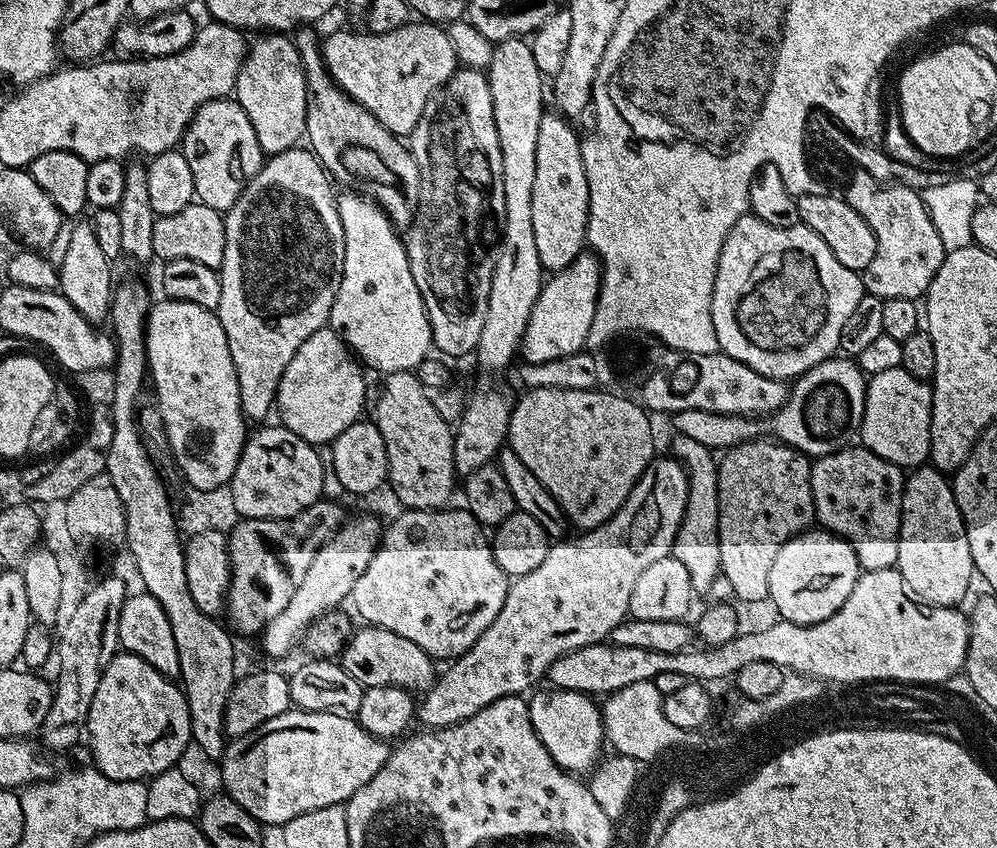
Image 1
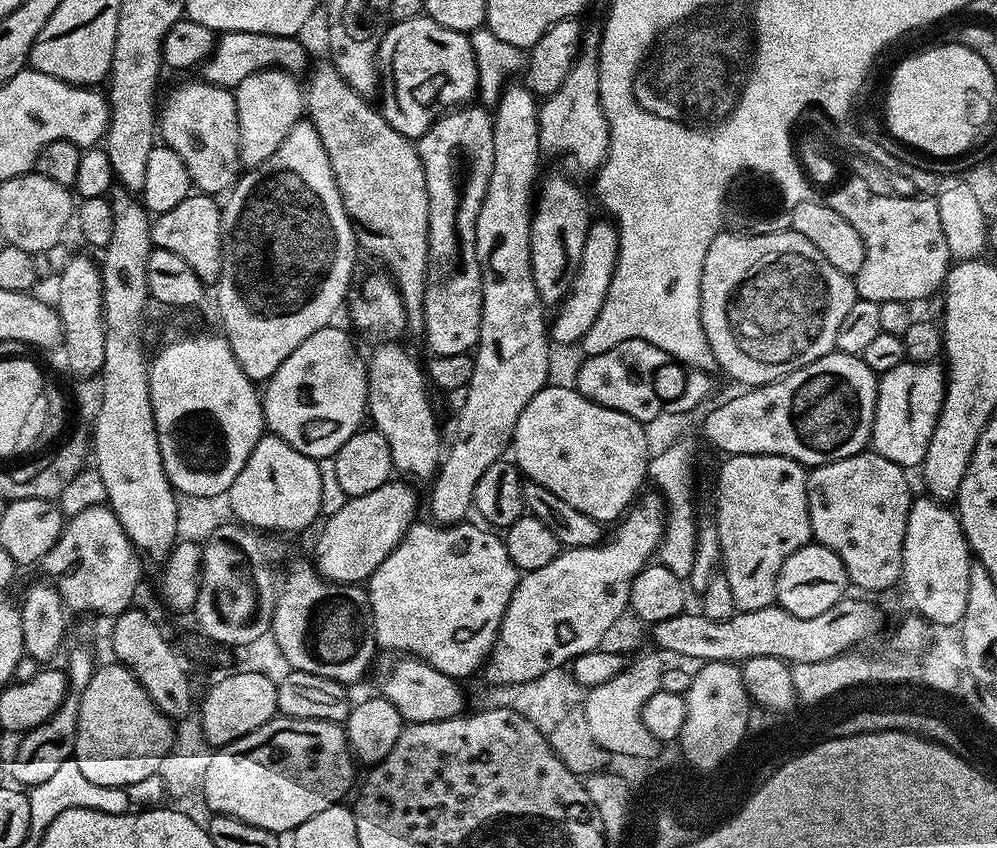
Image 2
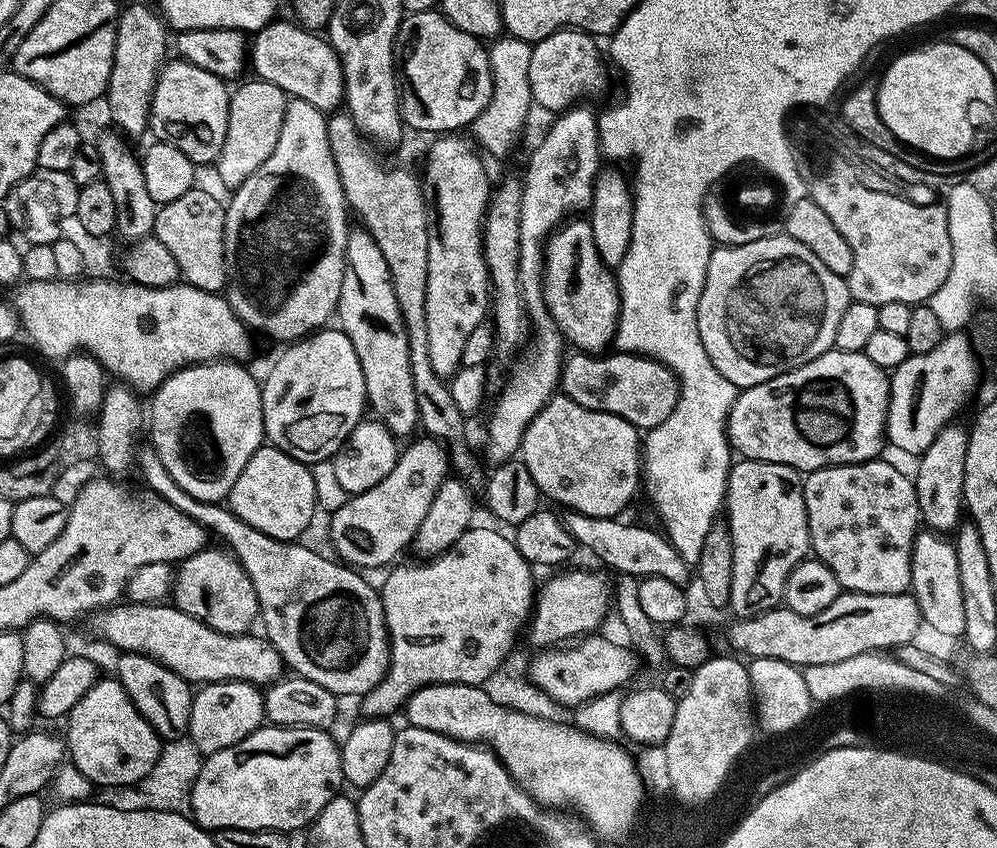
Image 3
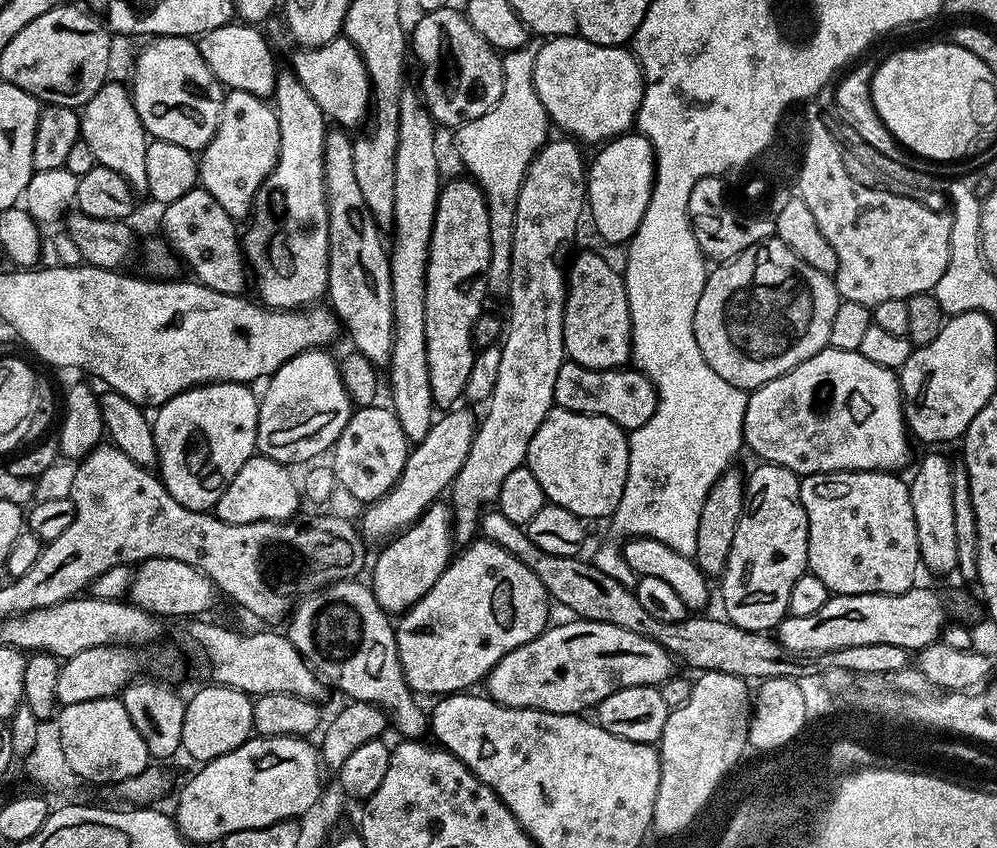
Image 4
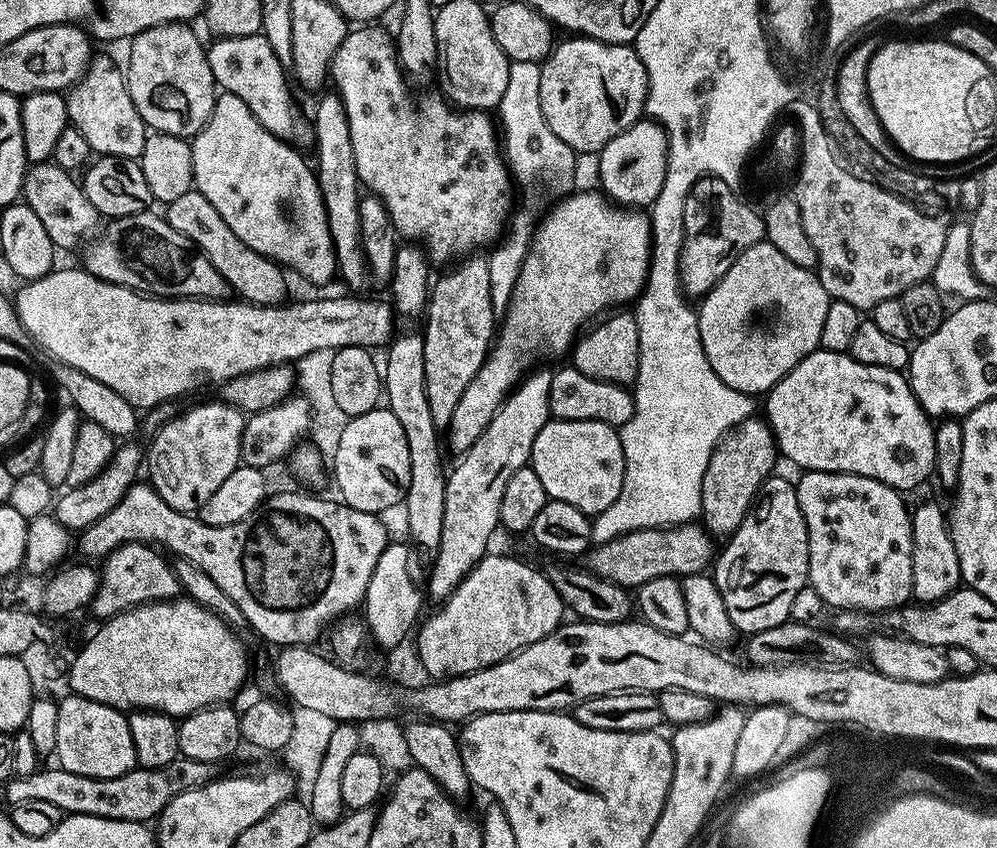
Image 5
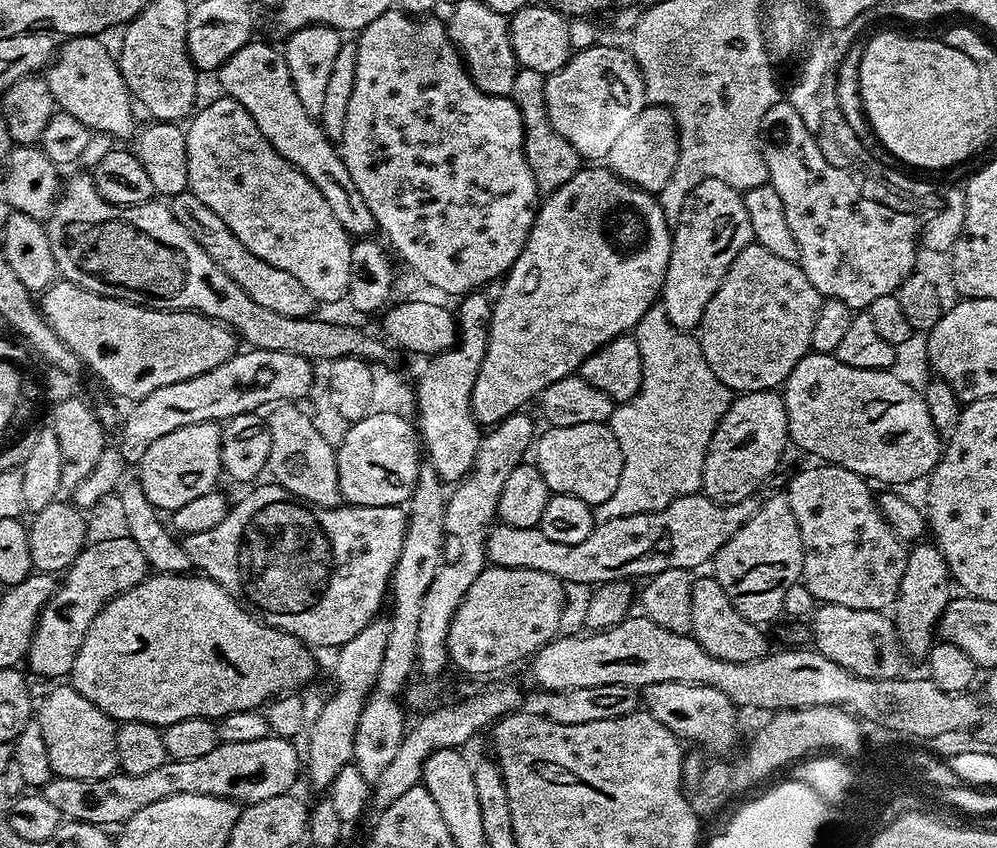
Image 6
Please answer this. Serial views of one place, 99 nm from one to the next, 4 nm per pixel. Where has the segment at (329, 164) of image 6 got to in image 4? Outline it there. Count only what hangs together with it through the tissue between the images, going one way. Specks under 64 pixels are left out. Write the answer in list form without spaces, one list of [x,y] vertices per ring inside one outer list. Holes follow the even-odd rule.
[[[229,22],[205,32],[199,37],[198,43],[202,58],[206,58],[210,70],[220,79],[225,89],[246,90],[265,98],[275,93],[278,65],[268,46],[269,37],[259,27],[243,22]]]

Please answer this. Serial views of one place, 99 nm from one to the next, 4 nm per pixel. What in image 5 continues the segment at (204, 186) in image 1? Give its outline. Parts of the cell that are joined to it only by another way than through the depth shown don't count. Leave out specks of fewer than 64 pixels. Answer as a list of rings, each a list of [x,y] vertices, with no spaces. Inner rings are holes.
[[[181,22],[179,24],[159,24],[153,28],[142,30],[137,36],[131,37],[128,48],[128,68],[126,64],[126,79],[128,81],[128,89],[130,90],[130,98],[134,102],[134,106],[138,110],[138,114],[143,118],[145,125],[152,132],[165,132],[171,136],[183,136],[191,138],[197,136],[202,130],[202,126],[206,126],[206,122],[210,118],[210,114],[216,105],[216,98],[218,95],[218,85],[214,74],[210,70],[210,62],[208,61],[208,54],[205,45],[200,45],[200,40],[196,37],[196,32],[187,23]]]

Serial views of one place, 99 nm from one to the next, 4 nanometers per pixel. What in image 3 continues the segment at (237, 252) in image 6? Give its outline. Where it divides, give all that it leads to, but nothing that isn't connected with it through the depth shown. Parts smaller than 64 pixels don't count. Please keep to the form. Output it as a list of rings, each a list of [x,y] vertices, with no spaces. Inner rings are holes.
[[[203,186],[191,188],[182,198],[166,202],[156,209],[153,233],[170,250],[174,262],[178,262],[180,280],[198,290],[217,294],[226,288],[226,269],[224,266],[224,210],[216,196],[211,196]]]

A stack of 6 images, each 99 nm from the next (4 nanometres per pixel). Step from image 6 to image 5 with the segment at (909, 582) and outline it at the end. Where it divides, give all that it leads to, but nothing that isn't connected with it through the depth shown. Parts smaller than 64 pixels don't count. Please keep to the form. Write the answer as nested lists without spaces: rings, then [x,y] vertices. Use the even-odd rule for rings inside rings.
[[[920,504],[913,507],[910,512],[912,518],[912,595],[911,599],[921,603],[932,603],[948,596],[961,587],[960,563],[958,552],[954,550],[952,541],[952,529],[945,509],[936,504]]]

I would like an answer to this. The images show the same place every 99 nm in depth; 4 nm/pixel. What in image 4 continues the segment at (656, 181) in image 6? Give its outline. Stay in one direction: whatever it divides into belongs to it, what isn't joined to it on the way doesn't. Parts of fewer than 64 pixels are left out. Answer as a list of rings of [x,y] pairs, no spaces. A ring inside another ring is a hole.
[[[639,134],[618,136],[607,141],[600,150],[593,160],[591,157],[586,168],[586,208],[590,216],[592,212],[592,224],[596,227],[597,234],[608,244],[624,246],[638,230],[642,214],[646,214],[646,206],[650,206],[650,194],[656,181],[656,151],[647,138]]]

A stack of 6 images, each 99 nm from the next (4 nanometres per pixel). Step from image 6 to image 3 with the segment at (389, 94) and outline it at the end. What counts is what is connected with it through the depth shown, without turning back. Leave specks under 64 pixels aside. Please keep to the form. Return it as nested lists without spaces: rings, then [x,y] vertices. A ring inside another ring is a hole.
[[[277,18],[251,37],[250,68],[256,71],[255,79],[278,86],[293,100],[310,102],[319,112],[335,113],[344,104],[344,75],[338,54],[323,35],[289,20]]]

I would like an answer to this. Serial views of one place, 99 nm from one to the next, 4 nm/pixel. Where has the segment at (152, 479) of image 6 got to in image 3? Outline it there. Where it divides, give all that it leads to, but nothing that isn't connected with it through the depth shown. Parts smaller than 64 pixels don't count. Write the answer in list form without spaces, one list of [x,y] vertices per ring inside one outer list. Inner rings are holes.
[[[214,360],[211,364],[189,364],[177,370],[173,376],[167,376],[151,397],[151,400],[153,399],[152,416],[150,412],[150,424],[152,420],[151,447],[156,449],[158,458],[162,458],[162,466],[166,466],[166,470],[170,470],[170,478],[174,478],[174,482],[178,482],[178,486],[182,486],[182,490],[186,490],[186,494],[190,494],[195,500],[205,500],[207,504],[215,504],[227,497],[234,482],[238,482],[238,474],[242,474],[242,466],[246,466],[246,462],[250,462],[250,458],[266,440],[264,415],[262,414],[262,394],[260,393],[262,384],[259,379],[255,380],[244,368],[247,367],[243,363],[231,360]]]

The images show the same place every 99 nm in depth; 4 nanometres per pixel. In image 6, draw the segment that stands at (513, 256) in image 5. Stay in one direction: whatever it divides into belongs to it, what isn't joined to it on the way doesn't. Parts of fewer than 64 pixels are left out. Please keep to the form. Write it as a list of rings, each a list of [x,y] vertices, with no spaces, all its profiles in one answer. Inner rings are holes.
[[[520,68],[516,74],[511,97],[520,108],[524,119],[524,153],[536,179],[536,187],[543,191],[545,188],[545,193],[551,194],[566,182],[570,182],[574,171],[574,165],[572,165],[574,153],[570,142],[566,142],[566,138],[562,138],[556,133],[548,117],[548,111],[544,105],[545,79],[545,73],[535,72],[529,68]]]

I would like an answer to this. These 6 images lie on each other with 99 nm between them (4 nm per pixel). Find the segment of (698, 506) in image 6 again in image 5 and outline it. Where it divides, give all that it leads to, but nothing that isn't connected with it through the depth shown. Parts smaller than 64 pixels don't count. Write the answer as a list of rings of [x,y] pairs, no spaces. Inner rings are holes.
[[[696,522],[677,524],[670,528],[643,528],[593,547],[587,553],[586,567],[589,572],[603,574],[608,580],[615,580],[625,588],[635,590],[650,578],[683,578],[693,576],[695,572],[704,572],[707,564],[709,567],[714,560],[712,543],[714,540],[708,529]]]

